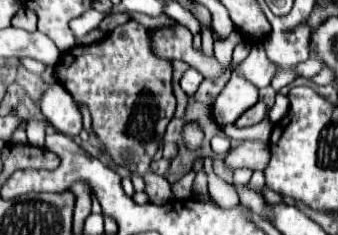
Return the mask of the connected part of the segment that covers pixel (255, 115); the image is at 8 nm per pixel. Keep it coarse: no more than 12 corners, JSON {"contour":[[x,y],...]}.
{"contour":[[260,100],[248,108],[236,126],[254,126],[268,114],[268,106]]}

